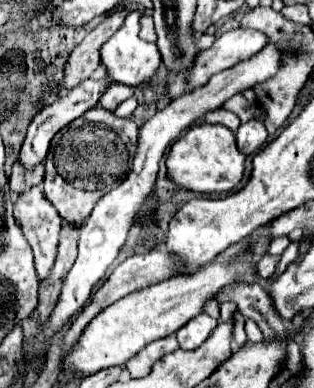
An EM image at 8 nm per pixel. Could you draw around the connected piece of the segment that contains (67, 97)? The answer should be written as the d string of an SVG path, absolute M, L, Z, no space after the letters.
M99 78L99 80L83 80L77 88L73 88L71 92L65 92L61 94L57 100L53 100L51 104L47 104L31 122L29 130L27 130L27 138L23 142L23 148L21 148L21 154L19 154L19 162L25 166L25 168L33 168L37 164L41 164L47 156L47 148L49 148L49 142L51 138L63 128L67 126L69 122L73 122L77 116L81 116L83 112L95 108L99 104L99 98L103 96L103 92L113 84L111 78Z

